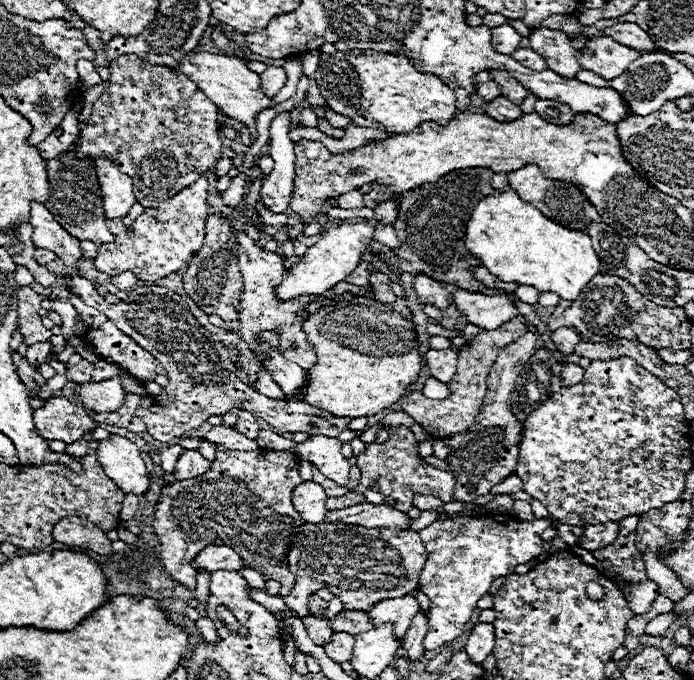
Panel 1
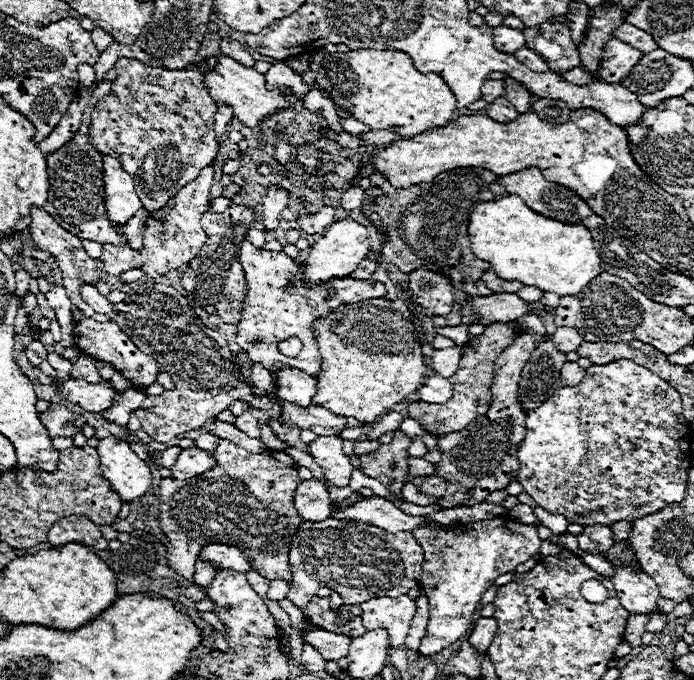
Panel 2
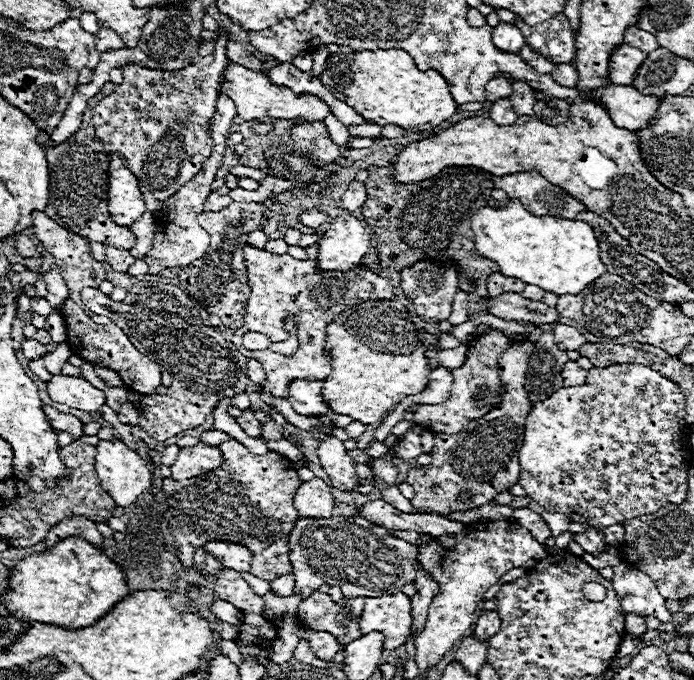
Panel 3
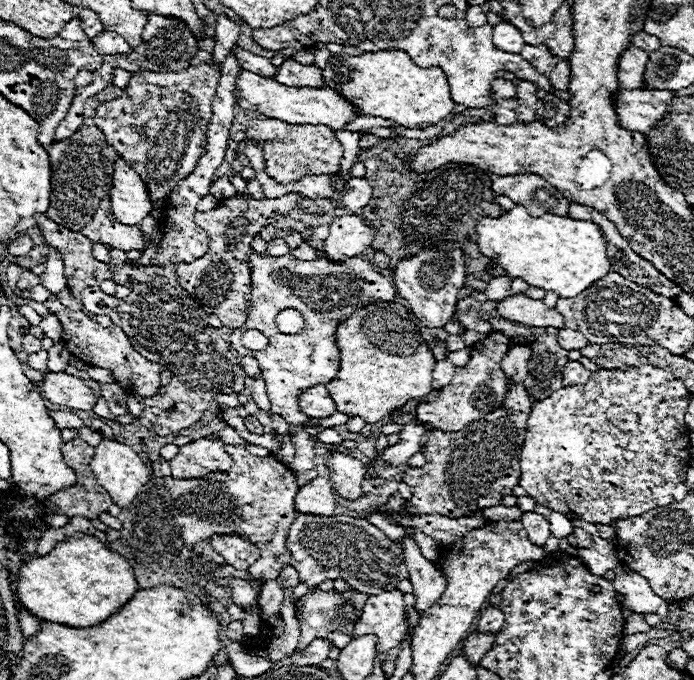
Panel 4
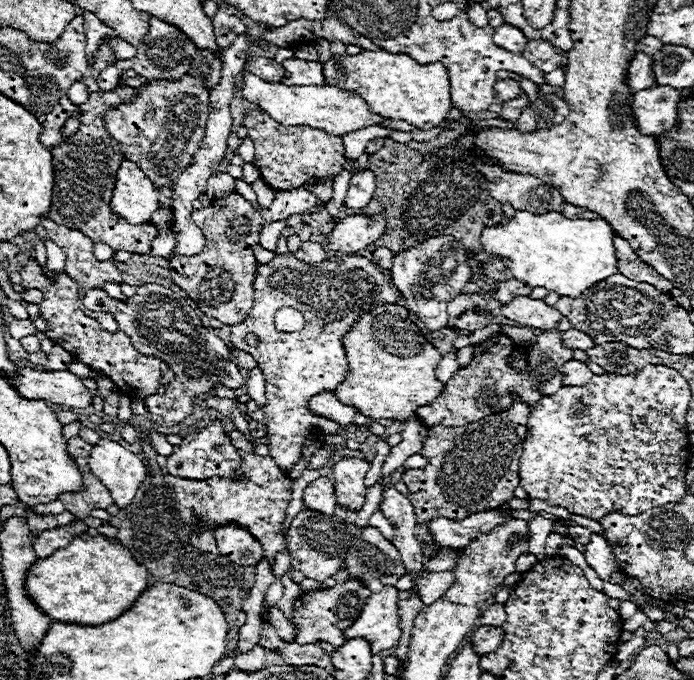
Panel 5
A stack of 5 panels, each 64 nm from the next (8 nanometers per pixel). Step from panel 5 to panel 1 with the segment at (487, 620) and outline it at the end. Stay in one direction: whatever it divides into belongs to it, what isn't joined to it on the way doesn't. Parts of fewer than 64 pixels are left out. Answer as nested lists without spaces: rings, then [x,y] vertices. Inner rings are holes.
[[[478,622],[466,642],[466,654],[474,664],[482,664],[488,656],[488,652],[492,652],[494,648],[494,626],[492,624],[484,624]]]

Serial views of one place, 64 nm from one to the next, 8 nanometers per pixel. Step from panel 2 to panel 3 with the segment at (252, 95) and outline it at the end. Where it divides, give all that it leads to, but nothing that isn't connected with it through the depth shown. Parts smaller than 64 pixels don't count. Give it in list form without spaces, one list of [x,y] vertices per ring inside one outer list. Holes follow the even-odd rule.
[[[228,62],[228,66],[224,68],[222,76],[220,76],[220,84],[216,88],[218,92],[224,92],[228,98],[232,98],[232,102],[236,104],[236,112],[238,116],[242,116],[246,122],[254,122],[260,120],[264,116],[268,118],[306,118],[306,120],[324,120],[326,114],[330,112],[330,106],[320,100],[314,94],[306,94],[306,96],[294,96],[294,92],[290,92],[290,88],[286,86],[274,86],[270,84],[270,80],[266,78],[266,74],[244,68],[240,64]]]

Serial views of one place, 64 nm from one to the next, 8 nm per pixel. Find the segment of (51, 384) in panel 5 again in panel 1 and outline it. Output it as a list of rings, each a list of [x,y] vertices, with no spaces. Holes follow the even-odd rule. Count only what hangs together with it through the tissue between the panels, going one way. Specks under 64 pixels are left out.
[[[114,376],[102,382],[78,384],[76,394],[78,402],[84,408],[90,408],[94,412],[114,412],[122,406],[128,392],[122,388],[122,378]]]

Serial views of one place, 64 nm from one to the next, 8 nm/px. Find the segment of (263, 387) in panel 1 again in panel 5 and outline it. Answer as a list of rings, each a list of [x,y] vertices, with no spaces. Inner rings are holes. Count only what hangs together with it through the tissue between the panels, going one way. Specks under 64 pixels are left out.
[[[234,350],[234,356],[238,358],[238,366],[244,368],[246,372],[250,372],[252,368],[256,368],[256,360],[248,354],[248,352],[242,352],[242,350]]]

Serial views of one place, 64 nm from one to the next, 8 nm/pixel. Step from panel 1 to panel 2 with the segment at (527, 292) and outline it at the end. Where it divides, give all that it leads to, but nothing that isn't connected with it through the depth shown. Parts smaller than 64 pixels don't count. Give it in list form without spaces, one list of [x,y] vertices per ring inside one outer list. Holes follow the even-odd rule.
[[[522,286],[518,292],[516,292],[524,302],[538,302],[542,298],[542,290],[534,288],[534,286]]]

